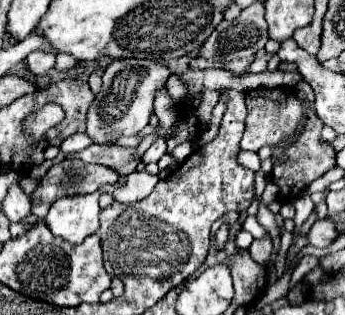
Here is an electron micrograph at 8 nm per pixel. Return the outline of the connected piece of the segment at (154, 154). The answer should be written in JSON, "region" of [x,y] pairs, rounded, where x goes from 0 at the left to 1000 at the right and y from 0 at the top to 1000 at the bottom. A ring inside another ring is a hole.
{"region":[[[452,438],[446,457],[441,457],[441,463],[423,476],[423,489],[412,495],[412,514],[417,514],[417,521],[458,514],[475,489],[481,489],[481,444],[475,444],[475,438]]]}

